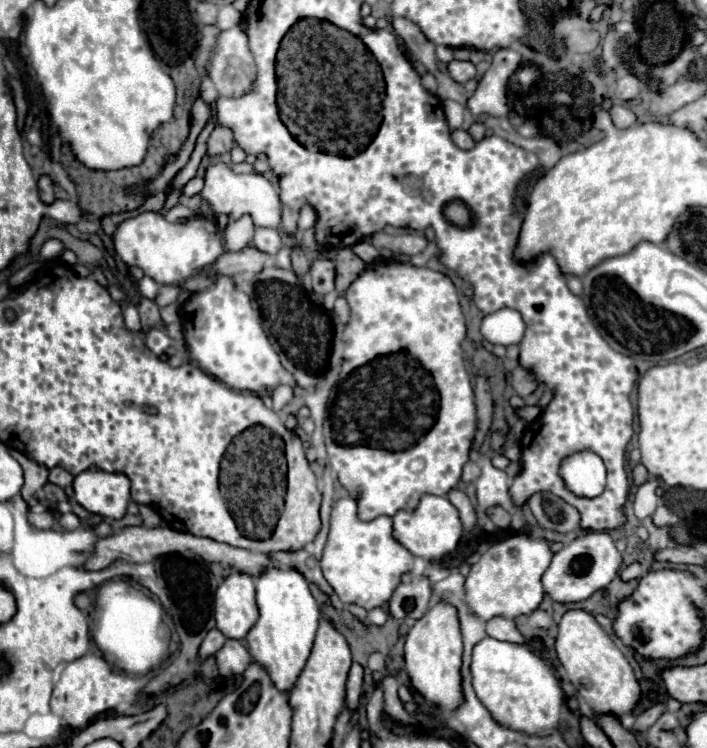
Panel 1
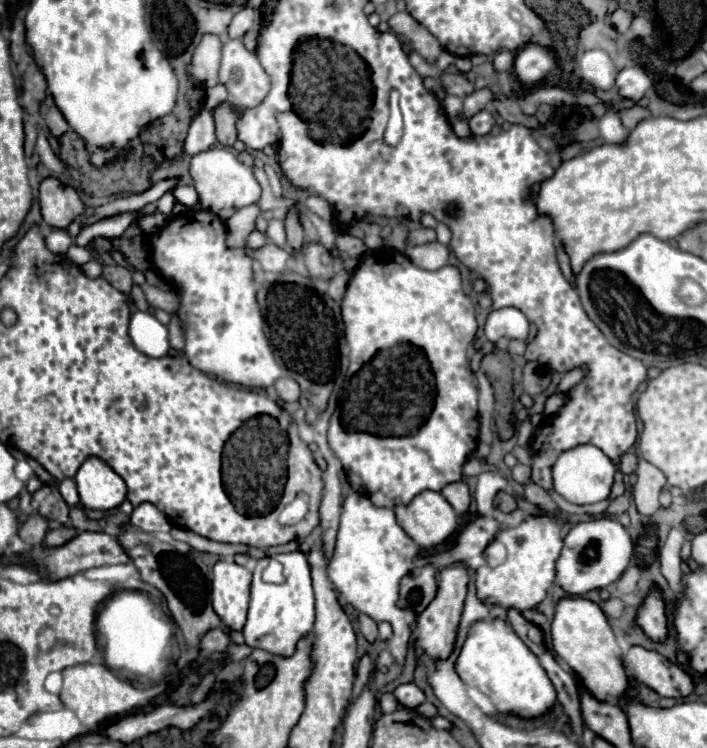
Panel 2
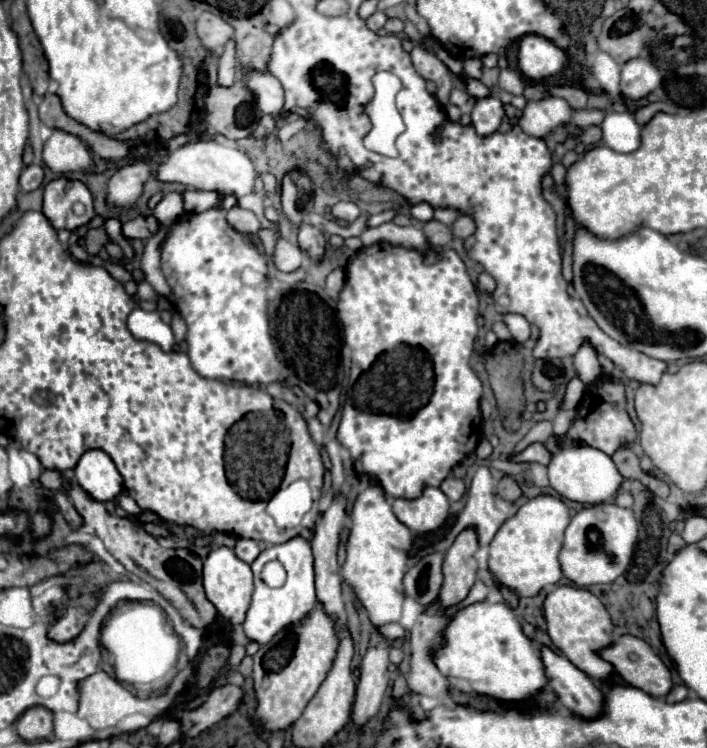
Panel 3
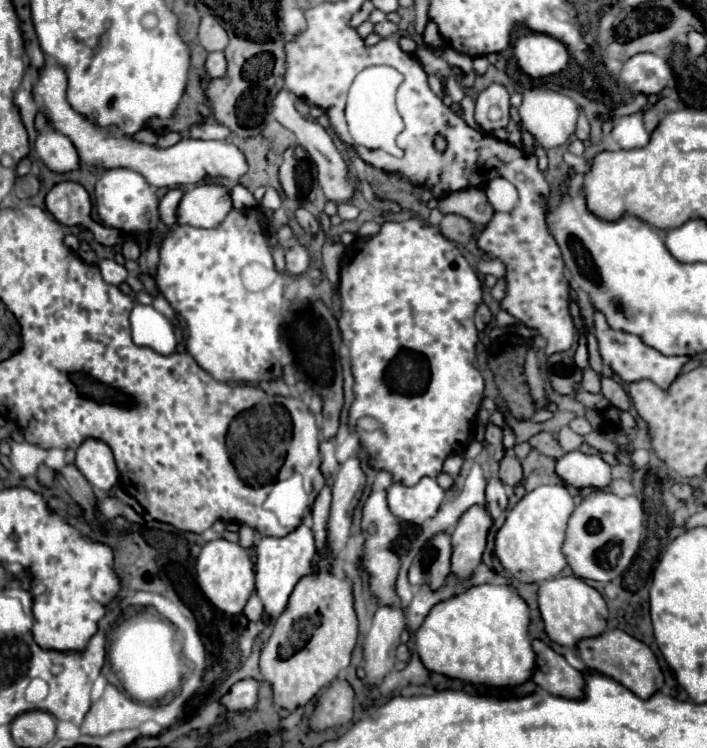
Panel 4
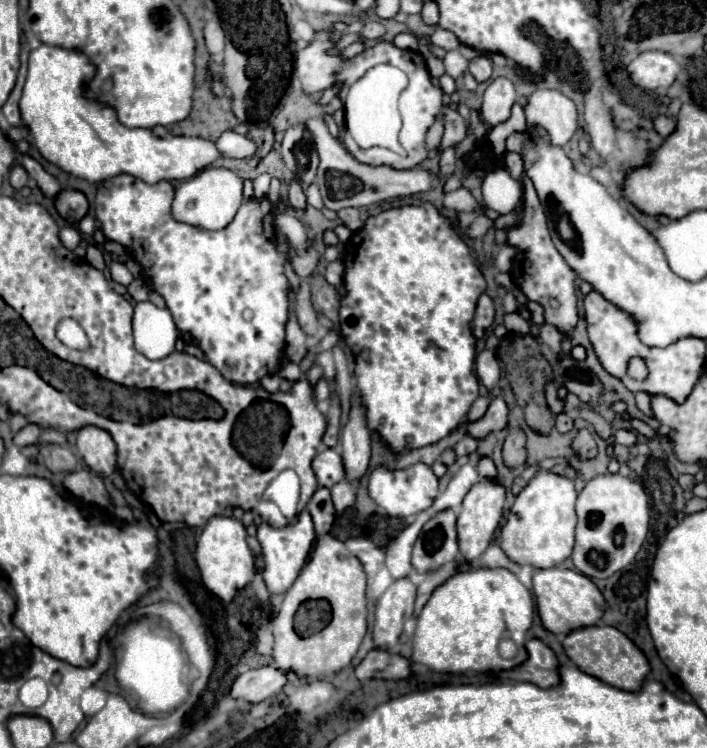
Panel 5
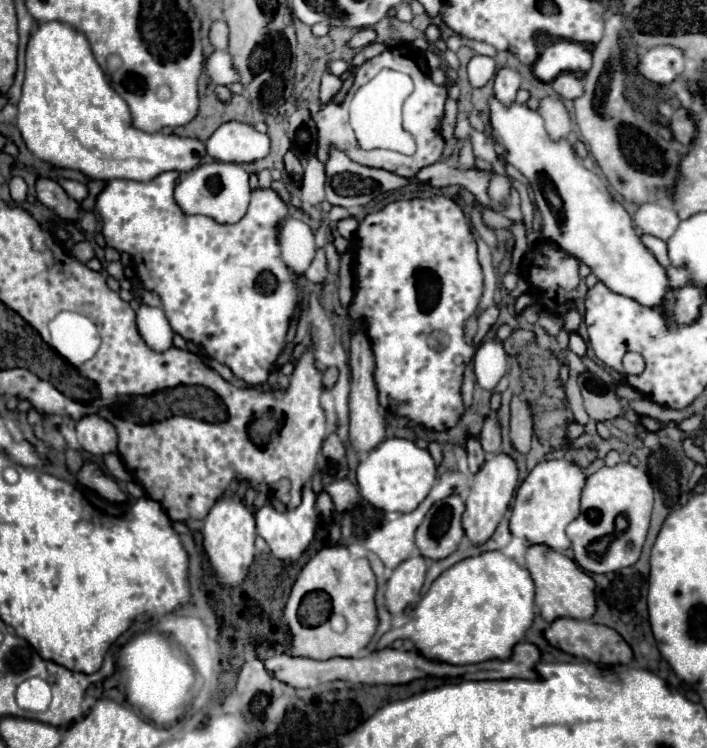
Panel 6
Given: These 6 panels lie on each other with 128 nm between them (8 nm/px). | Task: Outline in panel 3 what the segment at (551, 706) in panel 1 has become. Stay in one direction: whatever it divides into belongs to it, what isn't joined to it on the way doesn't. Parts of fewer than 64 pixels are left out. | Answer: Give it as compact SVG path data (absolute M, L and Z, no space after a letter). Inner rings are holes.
M482 600L458 610L446 626L440 646L434 648L432 662L444 676L468 680L478 694L508 702L534 696L548 682L540 650L524 634L514 610L504 600Z

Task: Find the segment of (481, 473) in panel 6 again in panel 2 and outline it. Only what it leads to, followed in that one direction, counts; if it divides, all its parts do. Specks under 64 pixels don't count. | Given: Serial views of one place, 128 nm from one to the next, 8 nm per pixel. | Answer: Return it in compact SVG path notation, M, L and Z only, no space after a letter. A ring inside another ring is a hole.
M452 562L440 570L440 584L438 594L430 602L430 606L418 616L418 640L416 644L428 654L430 658L448 658L454 648L456 628L460 622L460 612L464 606L464 596L468 592L468 570L464 562Z

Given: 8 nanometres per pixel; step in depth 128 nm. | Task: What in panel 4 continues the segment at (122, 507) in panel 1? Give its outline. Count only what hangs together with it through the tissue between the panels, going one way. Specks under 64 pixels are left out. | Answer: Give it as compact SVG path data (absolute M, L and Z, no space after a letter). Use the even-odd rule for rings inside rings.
M86 438L76 450L78 470L86 476L90 486L100 492L108 492L118 482L118 470L114 454L108 444L96 438Z

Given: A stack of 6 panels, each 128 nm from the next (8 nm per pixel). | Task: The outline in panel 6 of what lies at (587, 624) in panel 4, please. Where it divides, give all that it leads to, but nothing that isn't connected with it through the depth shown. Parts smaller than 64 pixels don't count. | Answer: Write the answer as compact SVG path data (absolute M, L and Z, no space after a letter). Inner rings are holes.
M546 544L528 546L526 548L526 568L536 584L536 604L546 622L552 622L562 616L576 618L576 620L588 620L594 614L596 610L594 580L564 552L548 548Z

